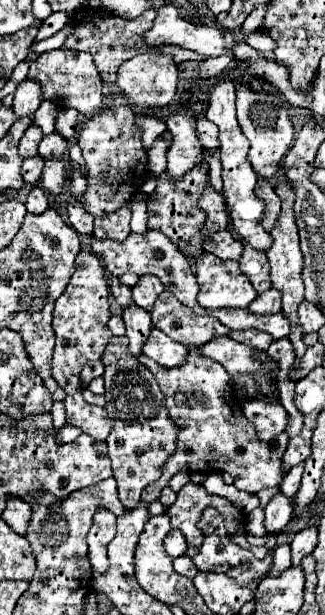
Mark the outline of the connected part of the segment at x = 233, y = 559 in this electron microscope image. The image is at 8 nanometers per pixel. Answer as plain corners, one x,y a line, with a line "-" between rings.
206,509
200,519
200,529
204,531
206,539
198,551
198,555
192,559
200,571
212,571
212,573
224,573
232,577
238,585
248,585
260,577
264,577
272,569
272,553
268,553
264,559
256,559
248,549
242,549
226,539
224,519
220,519
220,513
214,509

